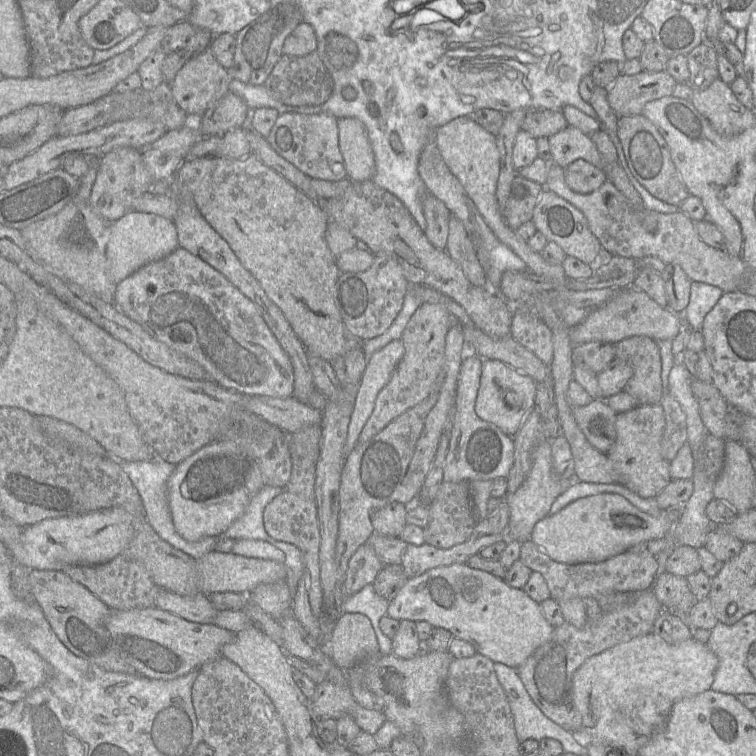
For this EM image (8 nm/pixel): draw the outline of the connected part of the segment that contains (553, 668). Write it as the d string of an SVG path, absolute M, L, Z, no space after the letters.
M644 590L635 592L629 602L602 613L599 619L587 624L582 629L578 629L566 622L559 627L555 627L551 638L516 669L533 702L550 720L571 733L578 733L581 730L581 716L573 703L572 678L575 671L590 657L600 654L617 644L653 632L654 623L662 610L664 609L654 592L652 590Z

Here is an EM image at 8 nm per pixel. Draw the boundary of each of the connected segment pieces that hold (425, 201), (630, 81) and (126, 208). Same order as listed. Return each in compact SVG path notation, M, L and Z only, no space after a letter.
M430 192L422 199L422 209L426 220L426 238L435 248L445 251L451 217L449 209Z
M642 71L632 76L620 74L607 89L607 100L618 118L642 115L648 102L671 96L676 84L667 71Z
M130 147L116 148L99 158L96 178L89 197L92 210L108 222L120 219L132 209L133 200L150 192L154 179L146 169L139 149Z

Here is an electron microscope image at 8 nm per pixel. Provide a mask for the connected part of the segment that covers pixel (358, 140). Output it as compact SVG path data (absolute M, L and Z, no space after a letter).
M357 118L337 119L339 150L347 177L355 182L371 180L375 156L364 124Z

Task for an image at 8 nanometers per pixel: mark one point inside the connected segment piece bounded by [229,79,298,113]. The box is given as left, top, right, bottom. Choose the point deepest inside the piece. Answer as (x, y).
(255, 96)

